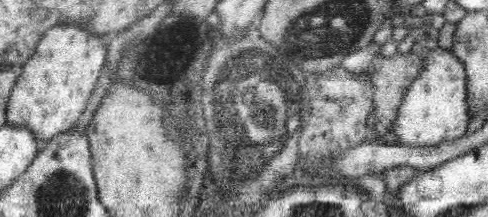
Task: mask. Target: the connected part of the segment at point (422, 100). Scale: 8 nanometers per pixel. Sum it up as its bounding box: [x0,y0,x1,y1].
[389,49,470,146]

